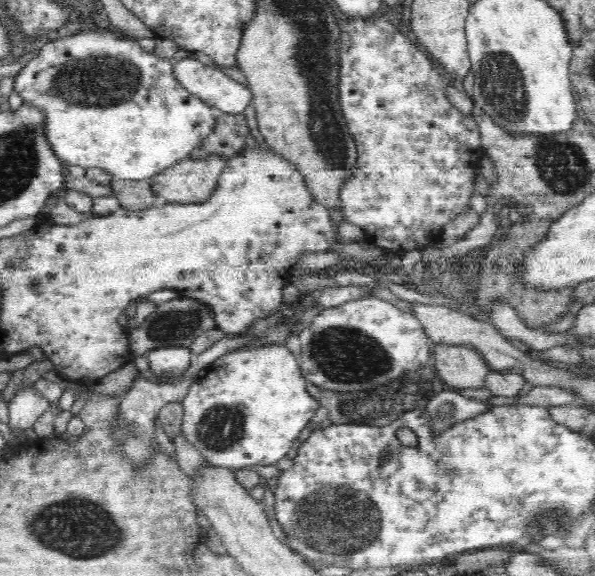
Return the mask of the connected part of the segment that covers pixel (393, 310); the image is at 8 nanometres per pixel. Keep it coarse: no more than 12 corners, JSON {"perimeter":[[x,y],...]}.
{"perimeter":[[375,296],[298,335],[300,370],[339,393],[430,366],[415,314]]}

